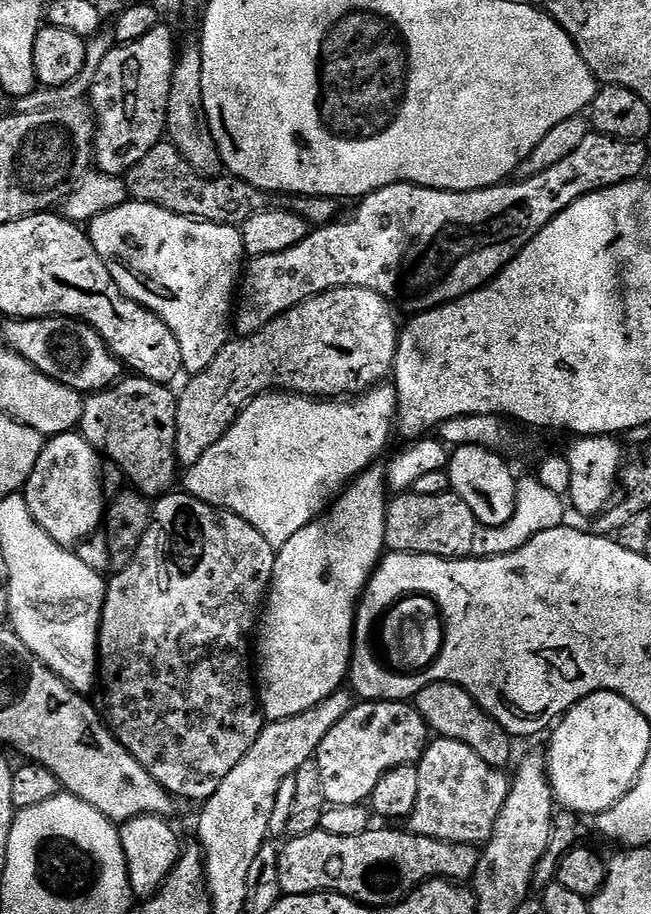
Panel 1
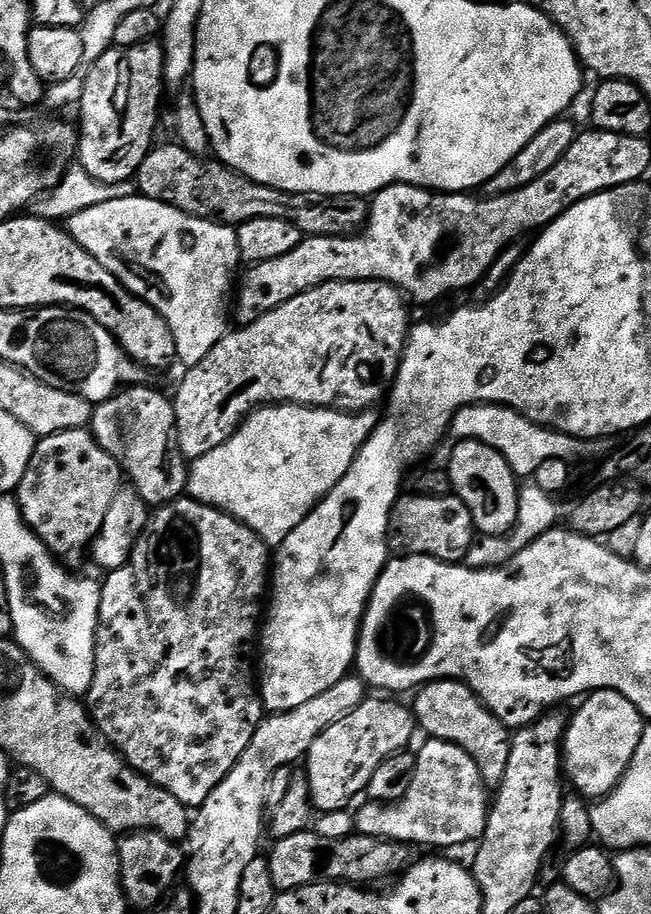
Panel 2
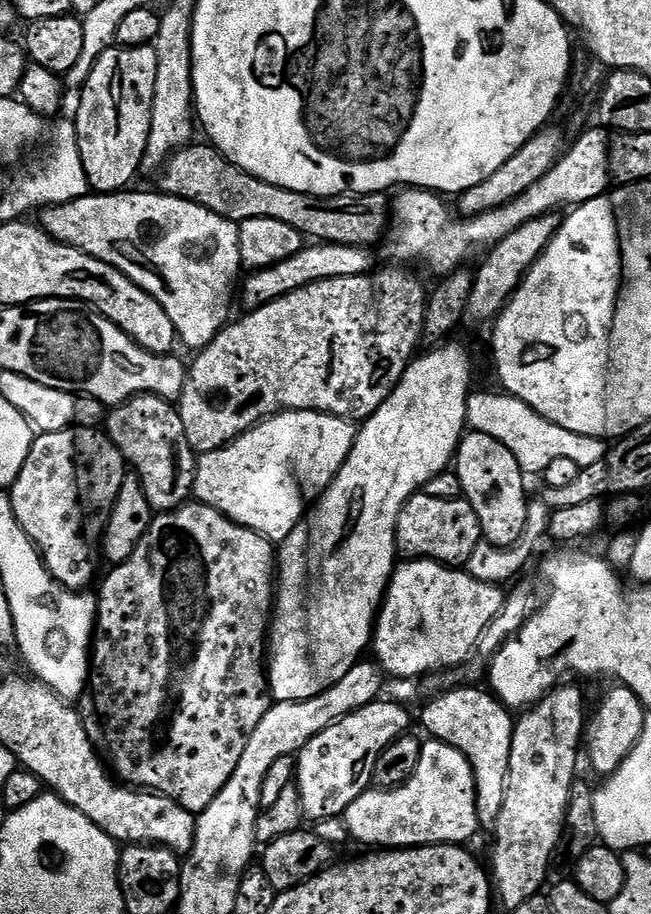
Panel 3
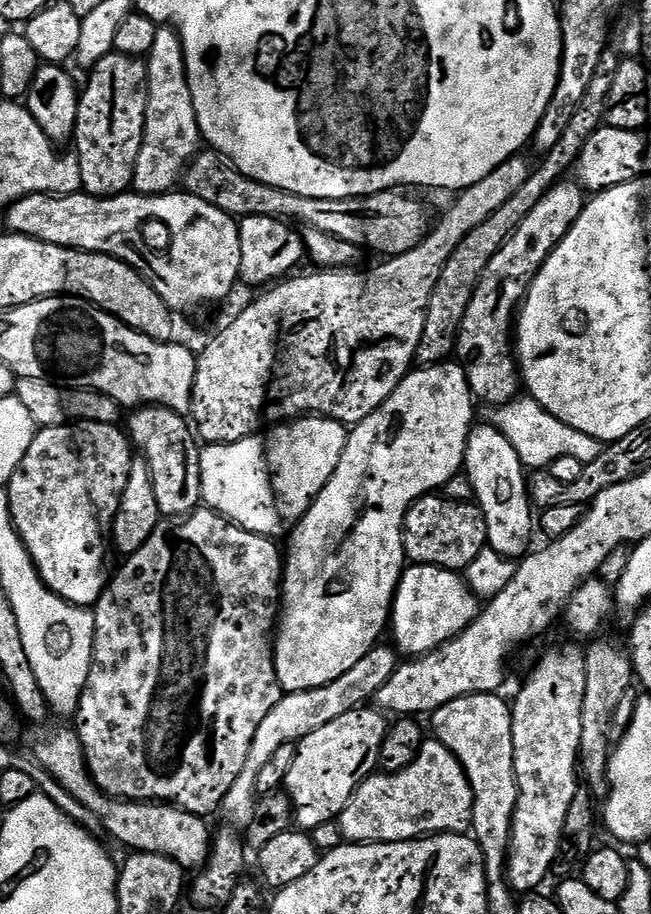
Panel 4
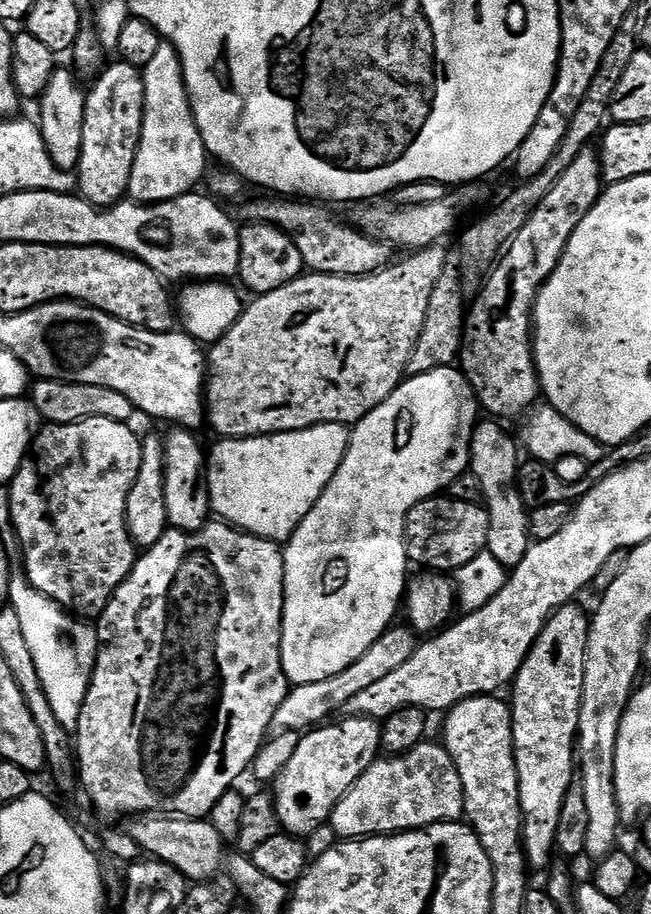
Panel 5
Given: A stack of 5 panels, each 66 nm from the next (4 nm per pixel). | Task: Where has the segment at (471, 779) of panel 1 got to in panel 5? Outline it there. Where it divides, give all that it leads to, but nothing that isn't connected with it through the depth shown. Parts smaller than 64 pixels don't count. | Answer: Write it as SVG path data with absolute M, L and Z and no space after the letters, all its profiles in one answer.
M425 742L405 756L377 758L346 790L346 794L332 808L330 823L341 841L362 840L365 836L390 836L394 832L410 832L414 828L429 828L432 824L456 822L464 816L464 791L458 770L450 754L439 743Z

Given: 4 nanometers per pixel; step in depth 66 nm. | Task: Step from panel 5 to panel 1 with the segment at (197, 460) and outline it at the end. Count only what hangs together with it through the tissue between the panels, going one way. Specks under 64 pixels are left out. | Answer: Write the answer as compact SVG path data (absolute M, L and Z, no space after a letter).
M143 378L121 379L111 388L93 392L84 400L84 409L78 431L84 440L94 446L105 461L117 464L124 471L131 487L145 498L159 498L177 483L178 465L176 463L176 401L177 393L171 387L156 384Z

